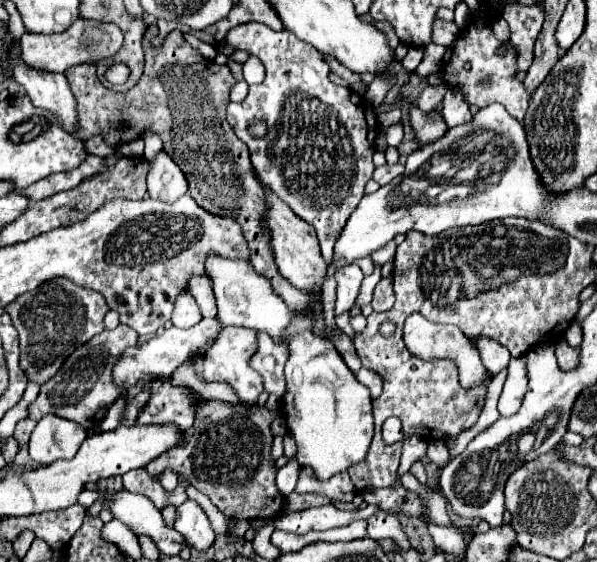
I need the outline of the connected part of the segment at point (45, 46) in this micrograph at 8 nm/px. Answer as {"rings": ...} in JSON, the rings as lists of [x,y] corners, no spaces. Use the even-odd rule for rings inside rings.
{"rings":[[[77,19],[67,31],[53,33],[53,35],[35,35],[35,33],[23,33],[21,37],[21,61],[33,69],[39,71],[51,71],[51,73],[65,73],[69,67],[79,63],[97,63],[103,57],[115,55],[115,51],[123,43],[123,33],[117,25],[101,23],[101,21],[83,21]]]}

